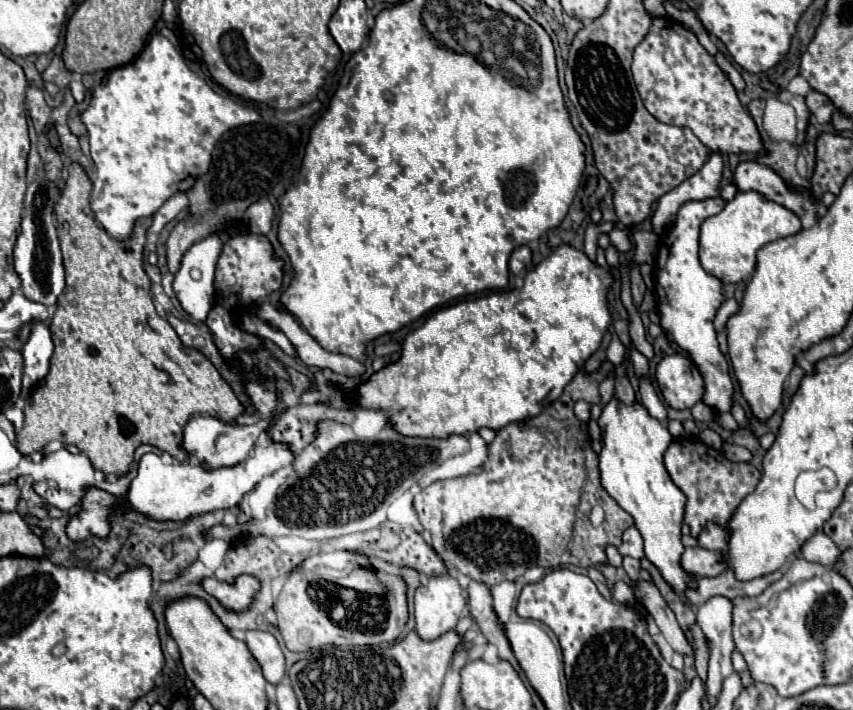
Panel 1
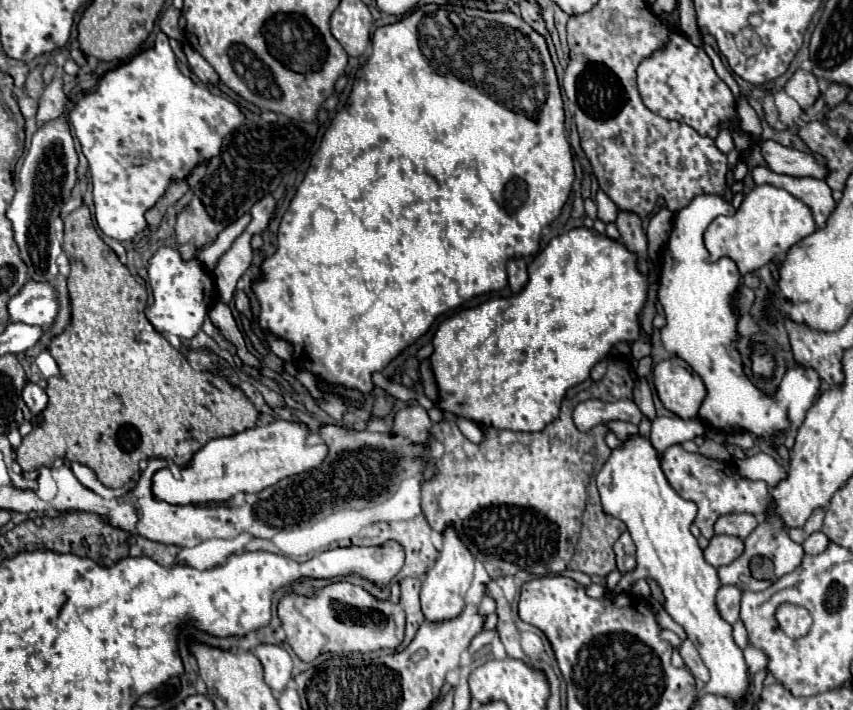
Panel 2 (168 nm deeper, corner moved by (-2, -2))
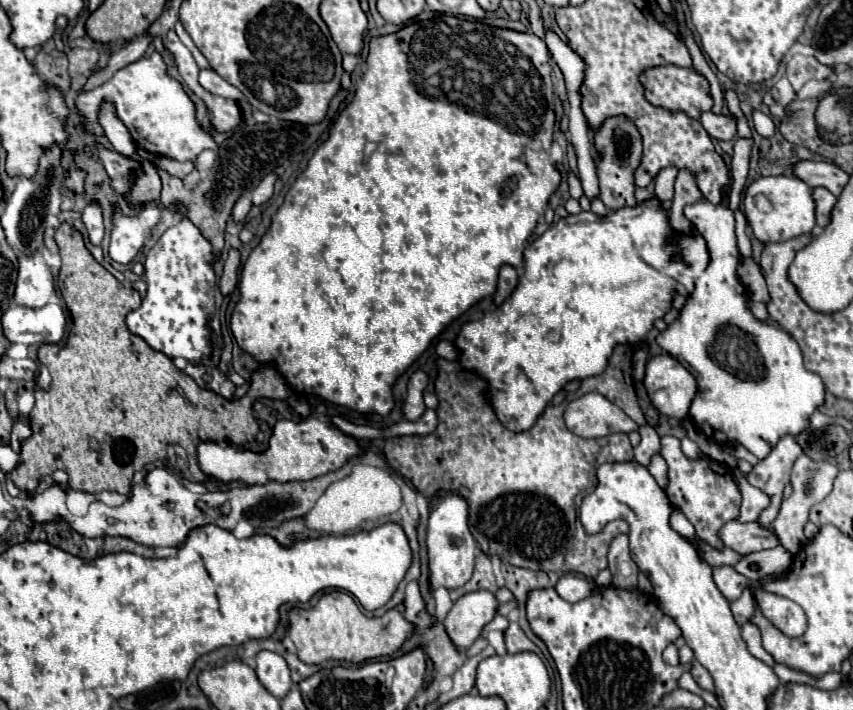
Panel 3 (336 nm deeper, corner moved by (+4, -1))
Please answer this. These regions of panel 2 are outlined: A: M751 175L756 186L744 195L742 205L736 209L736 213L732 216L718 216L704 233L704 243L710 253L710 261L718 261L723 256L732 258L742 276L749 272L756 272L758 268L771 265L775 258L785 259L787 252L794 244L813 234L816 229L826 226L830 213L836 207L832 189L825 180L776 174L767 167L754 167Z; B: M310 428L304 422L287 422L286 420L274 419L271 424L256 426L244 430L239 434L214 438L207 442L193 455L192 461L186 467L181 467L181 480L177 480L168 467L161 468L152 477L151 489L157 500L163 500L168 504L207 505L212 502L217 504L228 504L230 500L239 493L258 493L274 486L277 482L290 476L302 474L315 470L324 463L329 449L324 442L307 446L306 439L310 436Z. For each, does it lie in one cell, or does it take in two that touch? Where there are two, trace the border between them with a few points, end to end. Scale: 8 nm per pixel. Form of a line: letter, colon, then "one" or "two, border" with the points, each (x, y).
A: two, border (756, 185), (770, 183), (789, 191), (809, 209), (817, 228)
B: one

